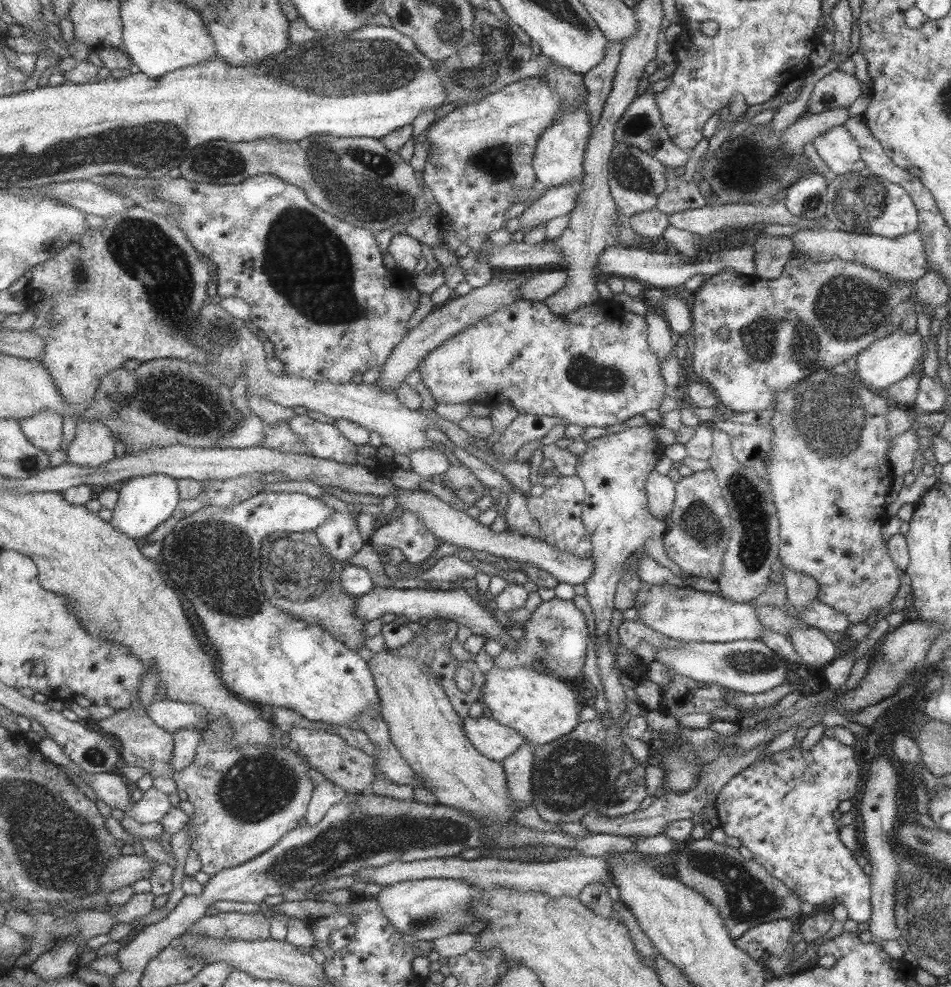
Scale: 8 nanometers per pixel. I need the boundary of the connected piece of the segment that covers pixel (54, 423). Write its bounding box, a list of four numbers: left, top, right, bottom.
[19,410,63,452]

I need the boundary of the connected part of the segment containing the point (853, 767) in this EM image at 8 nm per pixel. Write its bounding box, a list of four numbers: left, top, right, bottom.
[715,738,871,923]

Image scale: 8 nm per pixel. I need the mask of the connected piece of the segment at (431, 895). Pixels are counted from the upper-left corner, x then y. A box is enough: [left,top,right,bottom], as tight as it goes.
[376,880,478,943]

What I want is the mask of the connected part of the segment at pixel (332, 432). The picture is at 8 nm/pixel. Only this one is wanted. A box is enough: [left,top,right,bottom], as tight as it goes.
[291,414,359,465]

